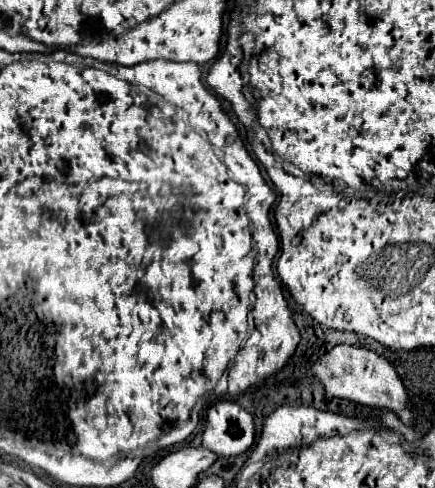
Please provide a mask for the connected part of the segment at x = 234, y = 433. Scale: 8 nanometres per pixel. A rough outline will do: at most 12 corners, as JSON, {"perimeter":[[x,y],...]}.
{"perimeter":[[235,402],[209,408],[203,448],[237,456],[255,442],[253,416]]}

